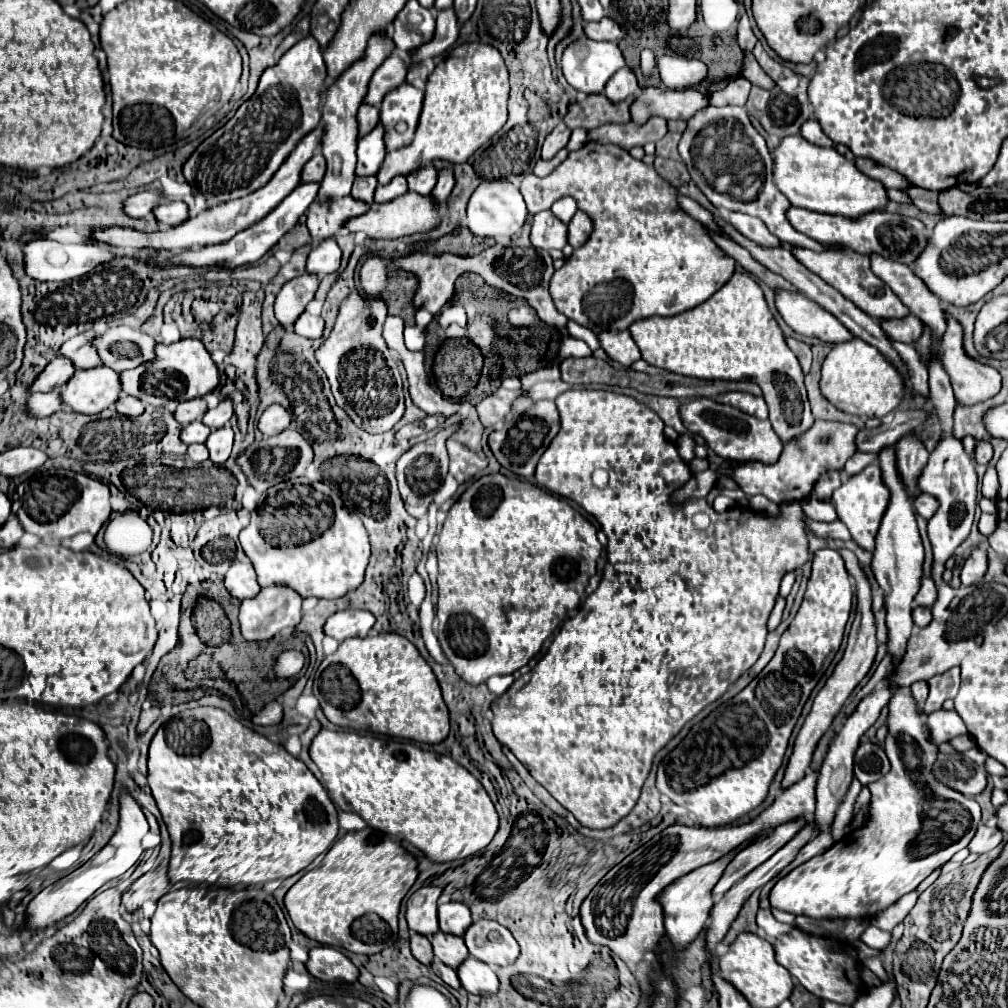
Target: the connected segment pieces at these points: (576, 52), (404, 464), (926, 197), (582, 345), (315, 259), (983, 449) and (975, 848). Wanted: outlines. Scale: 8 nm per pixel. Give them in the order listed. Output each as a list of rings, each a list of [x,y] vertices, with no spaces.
[[[580,38],[562,54],[562,74],[578,92],[602,92],[610,76],[624,66],[616,42]]]
[[[442,430],[440,434],[436,434],[434,438],[426,440],[426,442],[420,442],[416,446],[412,446],[406,454],[400,456],[398,460],[398,466],[396,466],[396,478],[398,478],[398,486],[400,486],[400,494],[402,494],[402,500],[406,504],[406,510],[410,516],[414,516],[416,520],[424,518],[426,512],[428,512],[428,506],[432,504],[434,500],[434,494],[448,470],[448,452],[446,452],[446,442],[448,434],[446,430]]]
[[[914,186],[902,190],[910,196],[910,200],[922,210],[922,212],[932,212],[932,214],[938,214],[938,192],[932,192],[932,190],[918,190]]]
[[[564,338],[560,344],[560,358],[570,358],[570,356],[586,358],[586,356],[592,356],[592,350],[588,348],[588,344],[584,340]]]
[[[326,238],[318,246],[314,246],[306,264],[308,272],[314,272],[318,276],[332,274],[338,270],[338,266],[340,266],[340,248],[334,238]]]
[[[980,442],[980,444],[976,446],[974,458],[976,458],[976,462],[978,462],[978,464],[988,466],[988,464],[990,464],[990,460],[992,460],[992,454],[994,454],[992,444],[990,444],[990,442]]]
[[[980,826],[972,842],[968,844],[968,850],[972,854],[986,854],[998,844],[1002,844],[1002,840],[1004,840],[1004,834],[1000,830],[990,830],[988,826]]]

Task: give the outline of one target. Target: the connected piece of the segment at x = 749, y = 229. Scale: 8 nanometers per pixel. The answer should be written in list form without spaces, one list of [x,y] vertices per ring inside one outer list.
[[[730,212],[728,220],[734,222],[736,230],[742,230],[746,238],[754,238],[754,242],[762,242],[762,246],[778,246],[780,240],[768,232],[766,224],[754,216],[742,214],[742,212]]]

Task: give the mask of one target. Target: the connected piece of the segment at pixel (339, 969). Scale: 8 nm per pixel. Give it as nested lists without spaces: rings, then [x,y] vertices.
[[[316,946],[310,950],[310,960],[306,962],[308,972],[318,980],[344,980],[354,982],[358,978],[358,968],[332,946]]]

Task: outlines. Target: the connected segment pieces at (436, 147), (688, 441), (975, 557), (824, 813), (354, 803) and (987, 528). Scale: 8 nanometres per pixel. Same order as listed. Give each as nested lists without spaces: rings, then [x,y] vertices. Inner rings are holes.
[[[478,42],[460,44],[460,46],[452,48],[450,54],[442,62],[438,62],[434,72],[428,76],[424,108],[420,114],[420,124],[416,128],[414,140],[408,146],[386,154],[384,164],[380,166],[380,172],[376,176],[378,182],[386,184],[386,182],[390,182],[390,178],[394,178],[398,174],[410,174],[414,170],[420,170],[422,164],[428,166],[434,160],[446,160],[450,164],[464,164],[482,144],[486,144],[506,124],[508,90],[510,90],[508,88],[508,68],[504,64],[502,54],[496,48],[492,48],[488,44],[478,44]]]
[[[682,434],[682,436],[677,439],[676,444],[678,444],[678,453],[684,462],[690,462],[690,460],[695,457],[694,449],[696,443],[688,434]]]
[[[976,548],[962,566],[962,574],[960,574],[962,584],[970,586],[970,584],[982,580],[982,576],[986,574],[986,568],[988,568],[988,554],[984,548]]]
[[[886,688],[882,690],[874,690],[872,694],[868,694],[860,704],[858,708],[854,710],[854,714],[846,720],[846,724],[842,726],[842,730],[838,732],[838,736],[832,740],[830,744],[830,750],[824,758],[824,764],[818,772],[818,782],[816,782],[816,810],[814,810],[814,824],[816,824],[816,830],[818,834],[822,832],[828,832],[832,828],[832,822],[834,822],[834,816],[836,816],[836,810],[838,806],[842,804],[848,788],[850,788],[850,782],[854,778],[852,774],[852,762],[854,762],[854,752],[860,744],[860,738],[862,734],[876,722],[880,710],[890,702],[890,696],[892,692]]]
[[[328,728],[322,730],[310,744],[310,758],[322,772],[324,784],[342,812],[358,814],[370,828],[410,842],[432,862],[468,858],[492,842],[494,834],[498,832],[496,808],[484,786],[450,756],[434,754],[410,742],[398,742],[374,736],[370,732],[334,732]]]
[[[982,514],[978,528],[980,528],[980,532],[982,532],[984,536],[990,536],[990,534],[994,532],[994,526],[996,526],[996,524],[998,524],[998,520],[996,520],[994,514]]]

